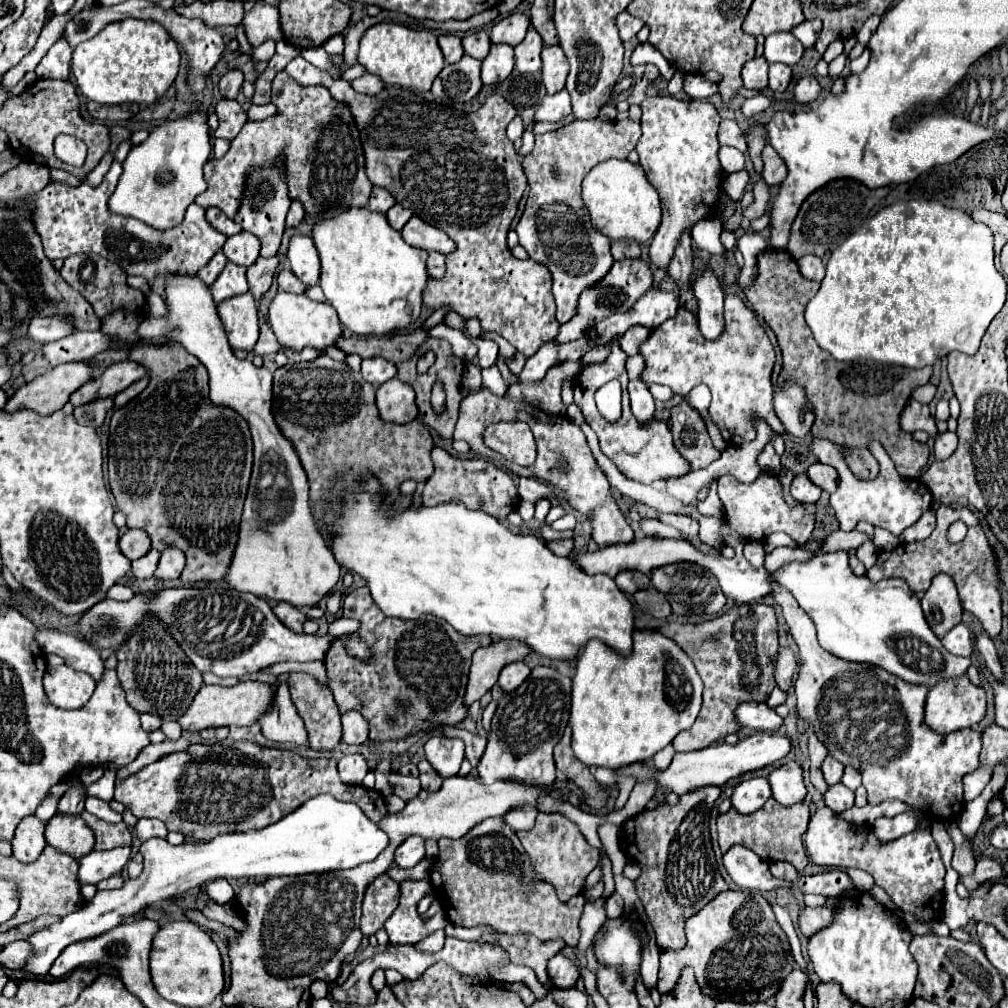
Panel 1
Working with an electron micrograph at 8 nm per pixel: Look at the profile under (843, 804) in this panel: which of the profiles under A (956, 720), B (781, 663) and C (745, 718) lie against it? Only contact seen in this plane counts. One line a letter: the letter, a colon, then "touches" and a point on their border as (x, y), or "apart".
A: apart
B: apart
C: apart

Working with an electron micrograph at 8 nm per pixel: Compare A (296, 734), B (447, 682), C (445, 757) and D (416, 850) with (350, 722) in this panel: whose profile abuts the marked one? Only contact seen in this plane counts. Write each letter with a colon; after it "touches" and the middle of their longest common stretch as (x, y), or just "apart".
A: apart
B: touches (362, 717)
C: apart
D: apart

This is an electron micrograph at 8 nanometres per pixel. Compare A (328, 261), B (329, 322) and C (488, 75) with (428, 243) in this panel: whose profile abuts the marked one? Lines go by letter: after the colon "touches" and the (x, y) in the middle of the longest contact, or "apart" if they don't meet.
A: touches (412, 245)
B: apart
C: apart

